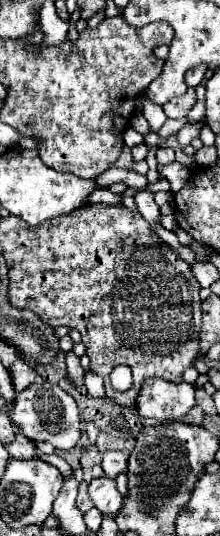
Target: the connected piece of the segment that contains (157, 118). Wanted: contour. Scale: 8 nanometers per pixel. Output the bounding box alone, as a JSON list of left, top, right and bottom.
[142,100,166,132]

